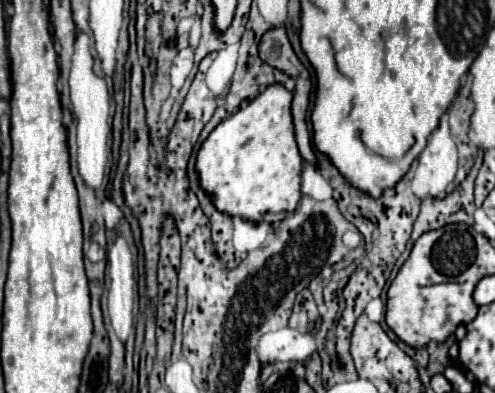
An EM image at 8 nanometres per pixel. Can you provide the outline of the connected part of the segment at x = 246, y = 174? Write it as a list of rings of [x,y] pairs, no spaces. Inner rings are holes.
[[[271,84],[245,108],[225,118],[203,142],[197,154],[199,182],[219,212],[261,222],[267,212],[297,208],[303,158],[295,142],[291,98],[293,92],[283,84]]]

